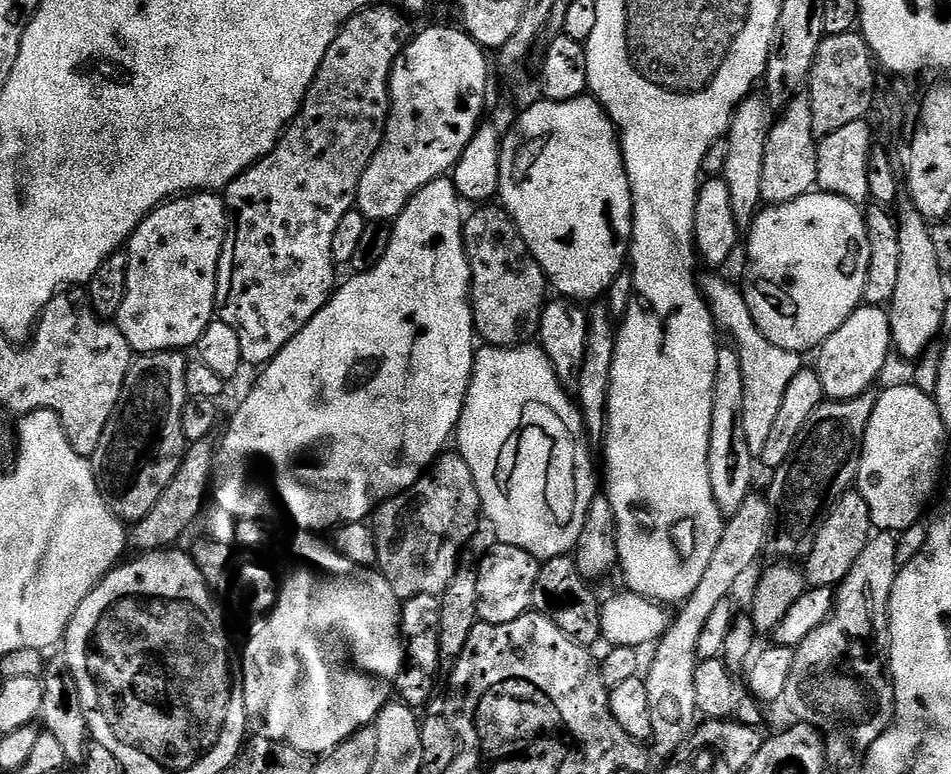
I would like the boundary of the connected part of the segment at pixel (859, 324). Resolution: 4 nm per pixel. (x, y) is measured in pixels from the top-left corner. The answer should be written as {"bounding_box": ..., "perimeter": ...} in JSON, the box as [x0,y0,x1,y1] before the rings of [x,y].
{"bounding_box":[818,306,892,400],"perimeter":[[[880,306],[857,308],[818,349],[818,371],[825,397],[828,400],[849,400],[869,391],[888,360],[888,352],[892,351],[892,331],[887,311]]]}

